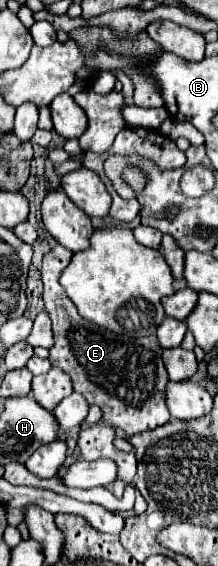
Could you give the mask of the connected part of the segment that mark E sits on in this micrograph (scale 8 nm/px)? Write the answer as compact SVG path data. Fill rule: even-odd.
M64 246L52 248L42 262L44 282L44 306L52 320L54 346L50 348L50 362L62 368L74 382L74 390L80 392L88 404L96 404L102 410L102 420L112 428L118 428L126 436L134 436L146 430L154 430L170 420L166 408L166 384L168 374L162 362L162 348L156 336L124 338L88 320L82 320L74 302L66 296L58 278L72 258L72 252Z

